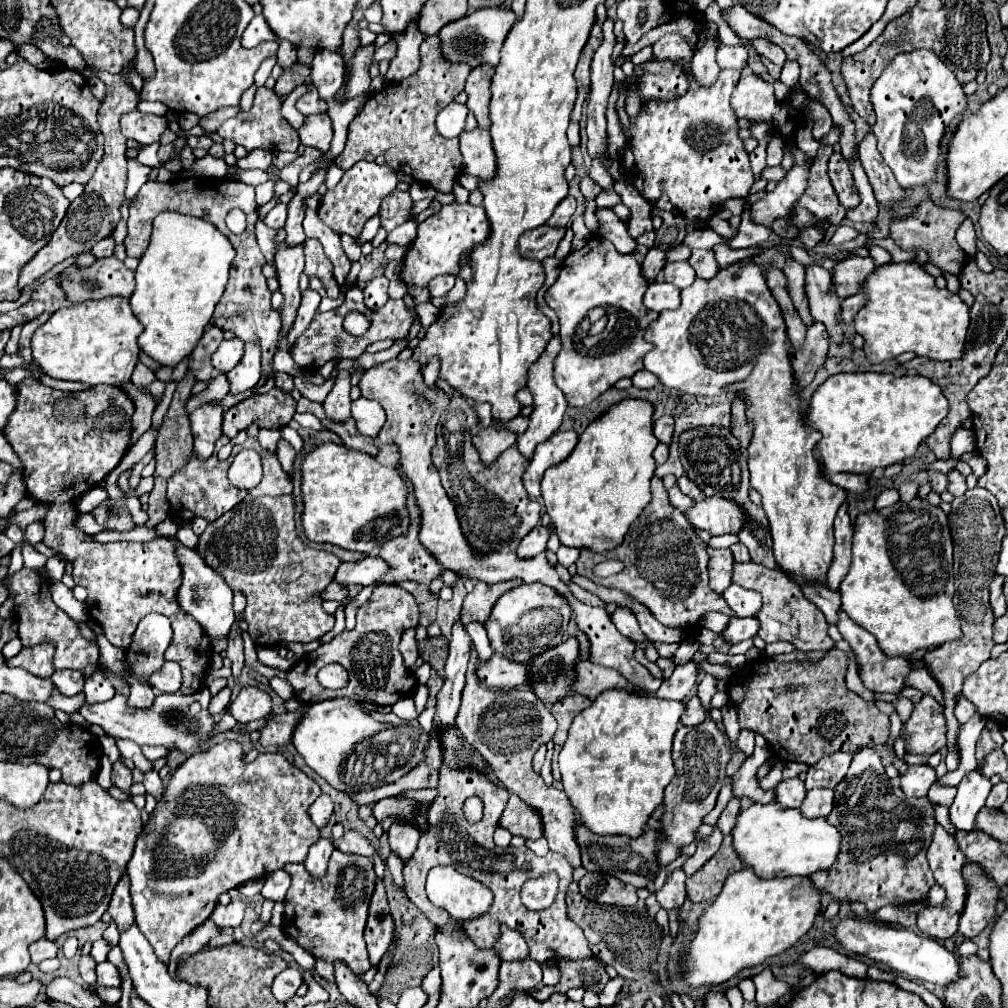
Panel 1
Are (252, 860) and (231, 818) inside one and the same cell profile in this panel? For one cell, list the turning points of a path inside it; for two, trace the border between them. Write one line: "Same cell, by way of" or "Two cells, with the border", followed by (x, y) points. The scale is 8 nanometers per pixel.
Same cell, by way of (245, 836)

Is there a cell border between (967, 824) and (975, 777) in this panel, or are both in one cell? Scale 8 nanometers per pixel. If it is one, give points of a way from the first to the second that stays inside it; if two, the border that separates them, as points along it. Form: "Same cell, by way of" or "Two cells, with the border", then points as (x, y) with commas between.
Same cell, by way of (962, 813)

